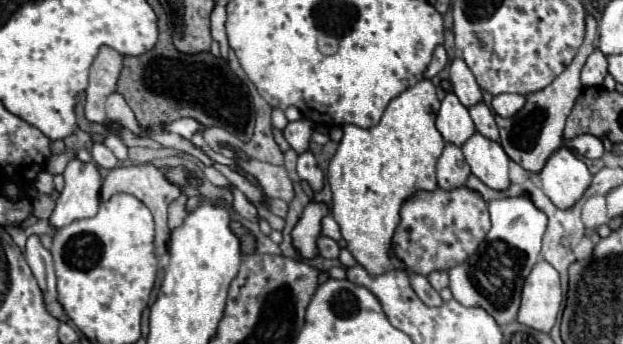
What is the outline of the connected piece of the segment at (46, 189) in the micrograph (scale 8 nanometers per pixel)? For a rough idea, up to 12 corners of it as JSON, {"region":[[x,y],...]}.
{"region":[[46,170],[36,178],[36,190],[40,194],[52,194],[52,174]]}

